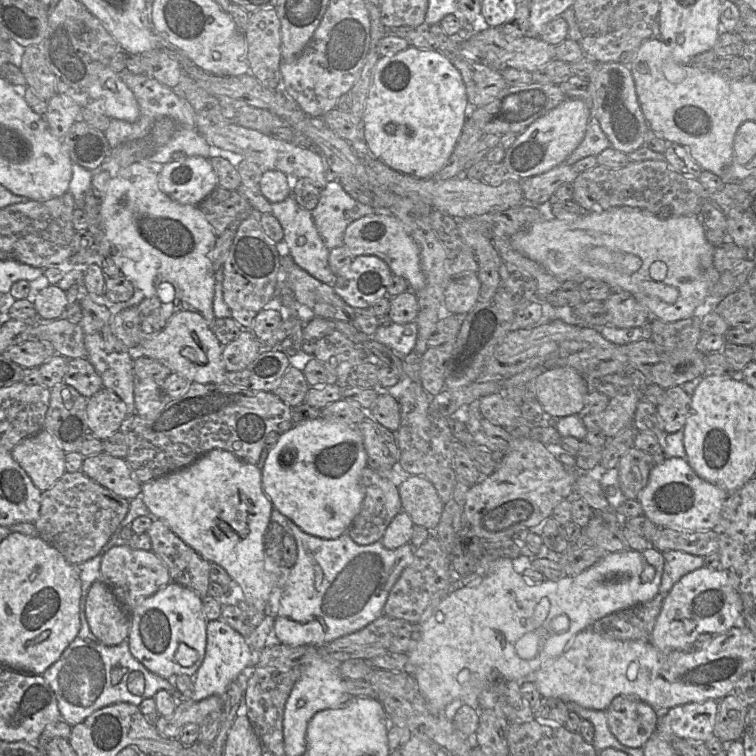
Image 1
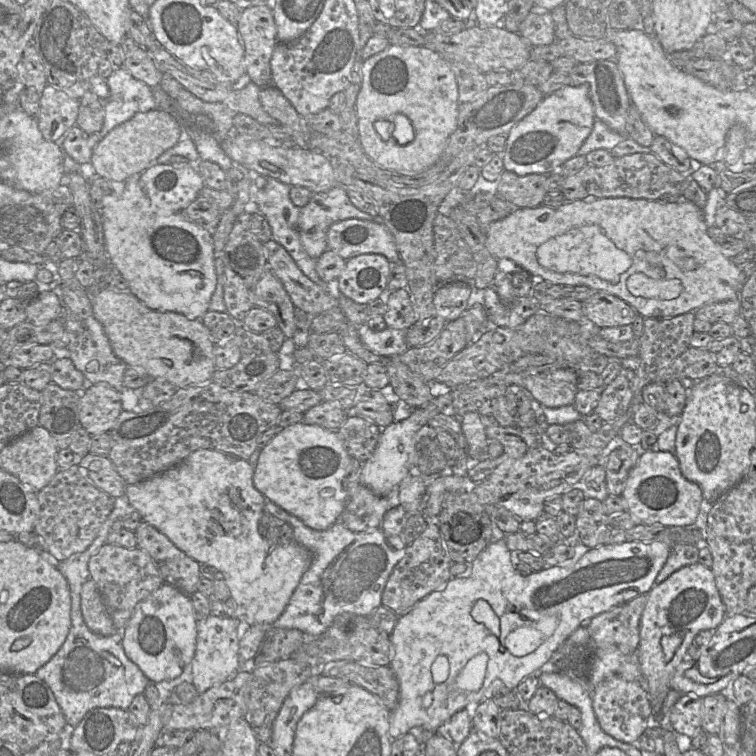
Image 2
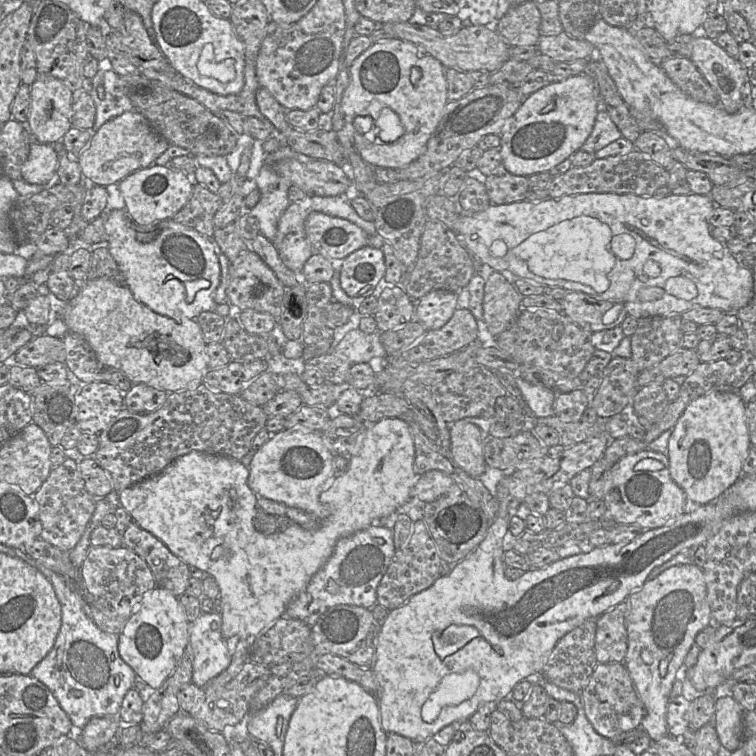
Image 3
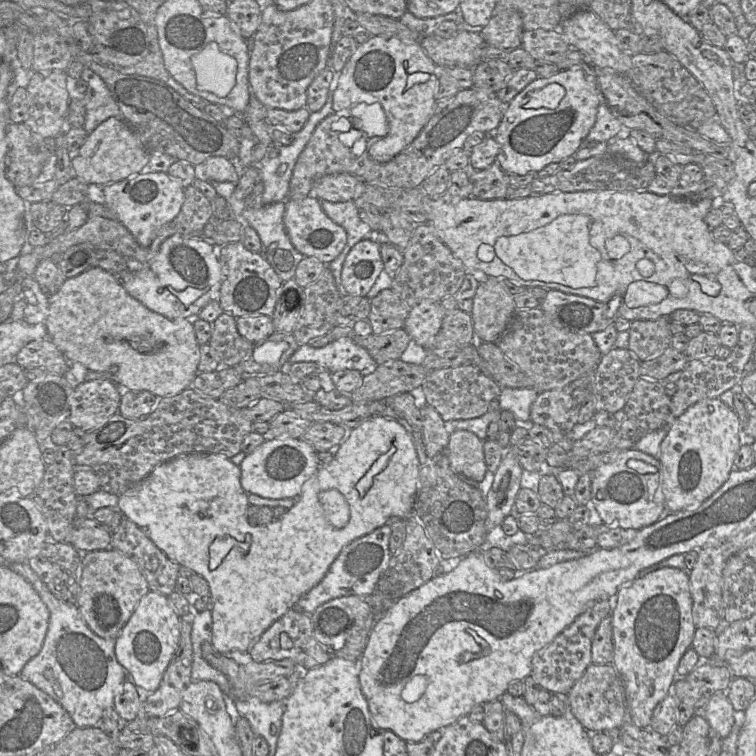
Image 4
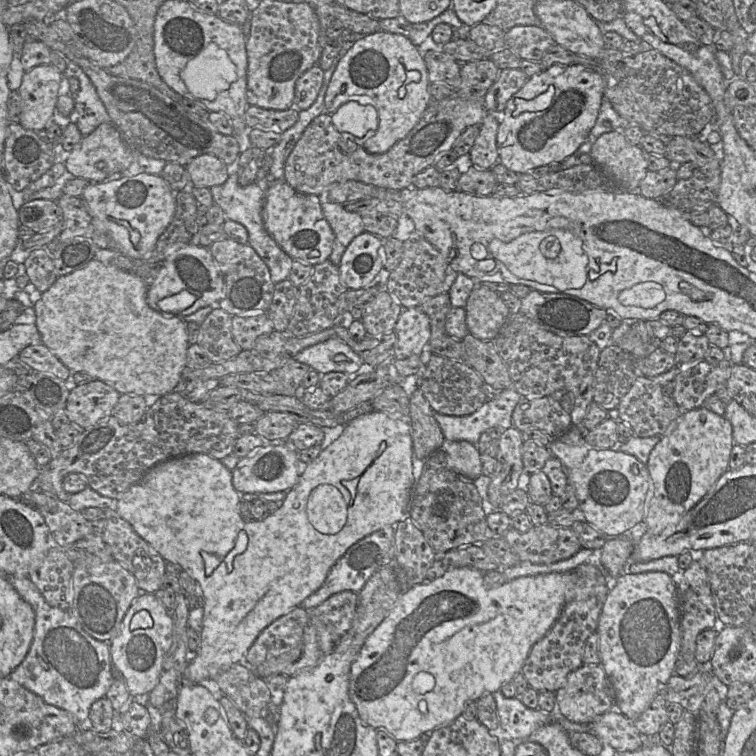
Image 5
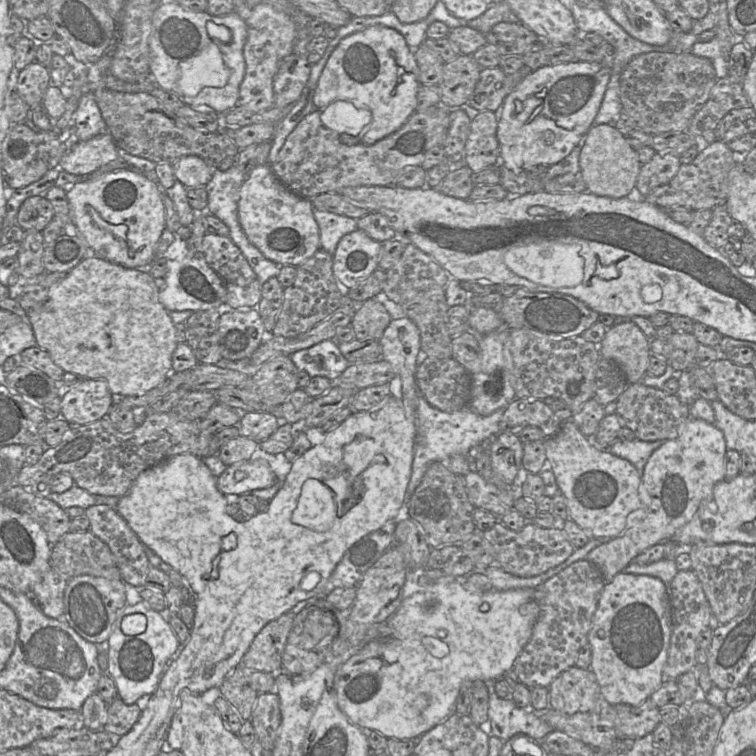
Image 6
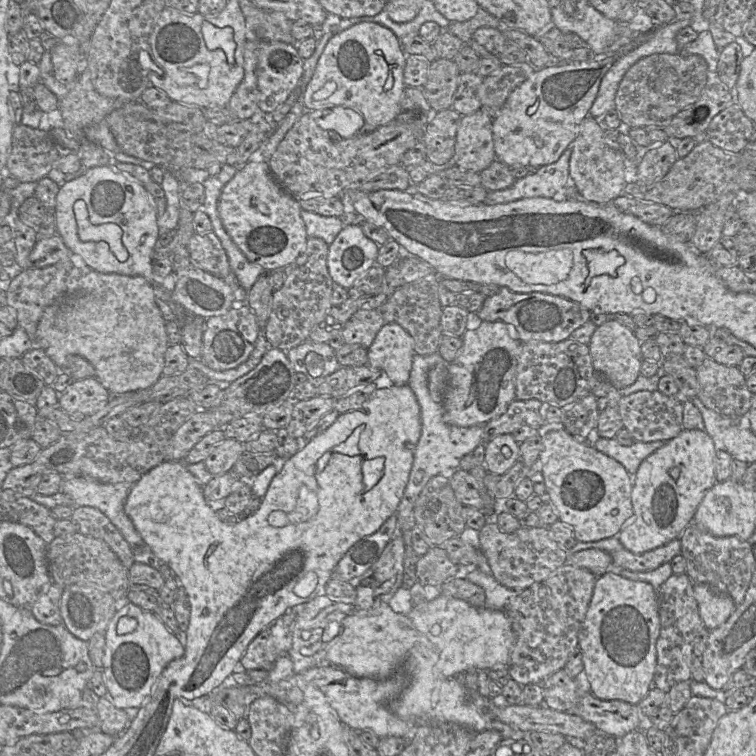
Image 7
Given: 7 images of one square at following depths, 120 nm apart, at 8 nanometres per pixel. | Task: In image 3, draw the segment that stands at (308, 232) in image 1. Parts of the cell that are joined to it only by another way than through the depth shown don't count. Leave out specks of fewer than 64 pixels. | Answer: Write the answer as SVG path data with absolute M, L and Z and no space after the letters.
M283 144L276 151L265 154L264 164L256 178L260 191L259 202L249 210L260 227L260 233L273 241L276 236L279 219L290 204L288 199L290 182L274 171L278 161L297 156L288 145Z

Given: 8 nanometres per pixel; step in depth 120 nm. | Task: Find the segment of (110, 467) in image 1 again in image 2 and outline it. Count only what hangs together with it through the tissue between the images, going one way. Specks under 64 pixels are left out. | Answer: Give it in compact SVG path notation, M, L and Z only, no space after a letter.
M87 453L79 466L91 482L110 496L116 498L125 494L127 484L108 456Z

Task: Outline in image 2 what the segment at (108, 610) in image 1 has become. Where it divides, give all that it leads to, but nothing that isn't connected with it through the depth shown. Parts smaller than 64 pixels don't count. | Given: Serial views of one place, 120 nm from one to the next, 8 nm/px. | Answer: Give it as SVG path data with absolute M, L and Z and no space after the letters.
M90 578L82 586L81 611L87 627L95 634L111 636L117 632L107 613L100 591Z

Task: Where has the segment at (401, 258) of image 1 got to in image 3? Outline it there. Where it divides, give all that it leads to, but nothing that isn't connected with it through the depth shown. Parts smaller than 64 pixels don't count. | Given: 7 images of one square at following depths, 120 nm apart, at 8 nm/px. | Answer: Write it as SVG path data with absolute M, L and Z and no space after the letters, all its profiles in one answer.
M311 212L305 221L305 231L314 253L341 262L354 251L371 245L371 238L354 223L326 215Z

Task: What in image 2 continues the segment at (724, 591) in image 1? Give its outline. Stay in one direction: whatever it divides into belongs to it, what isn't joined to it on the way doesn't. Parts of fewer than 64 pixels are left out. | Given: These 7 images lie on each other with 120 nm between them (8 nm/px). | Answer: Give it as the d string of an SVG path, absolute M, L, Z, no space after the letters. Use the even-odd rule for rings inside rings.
M700 563L682 567L660 584L654 585L647 593L647 602L640 620L640 641L636 657L642 673L642 680L639 683L650 697L653 714L659 714L670 689L670 680L676 668L687 656L696 635L702 630L714 632L726 616L714 574L711 568ZM672 635L680 636L682 642L671 661L665 662L661 639Z

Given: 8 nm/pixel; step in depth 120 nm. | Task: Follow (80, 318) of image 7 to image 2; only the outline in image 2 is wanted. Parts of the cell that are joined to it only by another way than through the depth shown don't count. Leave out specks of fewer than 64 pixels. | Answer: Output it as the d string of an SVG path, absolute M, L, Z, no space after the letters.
M104 288L92 296L92 307L96 319L102 324L114 354L122 359L128 367L144 370L155 379L165 379L184 388L199 385L212 380L216 370L214 360L215 343L201 320L188 319L176 312L159 312L145 306L130 290L118 291Z

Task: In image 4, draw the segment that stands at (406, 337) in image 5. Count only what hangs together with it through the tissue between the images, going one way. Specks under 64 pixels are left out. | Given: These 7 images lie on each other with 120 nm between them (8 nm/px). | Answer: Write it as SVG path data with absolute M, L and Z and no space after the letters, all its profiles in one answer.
M426 299L411 308L404 329L413 342L429 348L432 340L440 332L444 318L445 311L440 301Z

